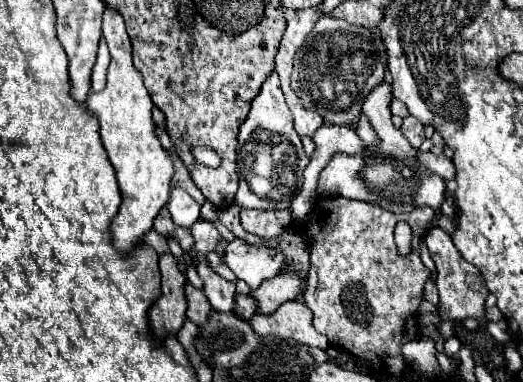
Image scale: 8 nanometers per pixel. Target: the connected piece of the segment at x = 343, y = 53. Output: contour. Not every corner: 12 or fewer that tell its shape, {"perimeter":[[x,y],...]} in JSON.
{"perimeter":[[323,16],[295,54],[301,106],[351,126],[385,80],[381,34]]}

